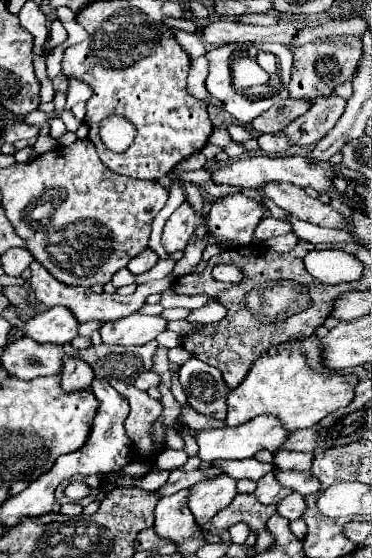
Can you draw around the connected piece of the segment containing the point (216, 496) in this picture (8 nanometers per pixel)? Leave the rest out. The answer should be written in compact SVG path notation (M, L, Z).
M219 474L195 484L189 488L189 492L189 508L195 516L195 522L203 526L219 510L233 502L233 496L237 496L237 482L227 474Z

